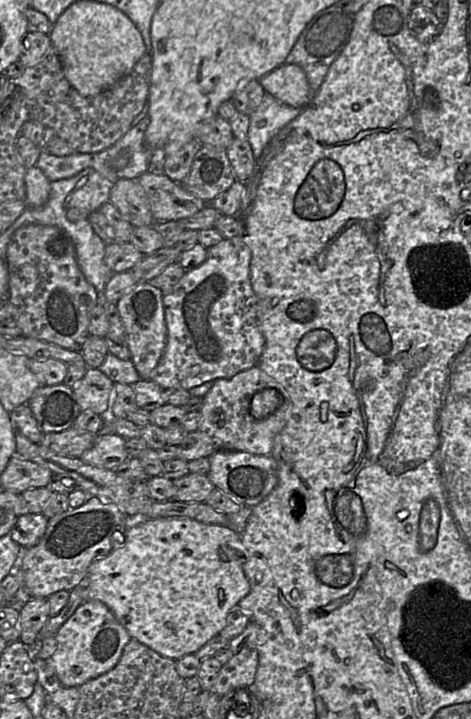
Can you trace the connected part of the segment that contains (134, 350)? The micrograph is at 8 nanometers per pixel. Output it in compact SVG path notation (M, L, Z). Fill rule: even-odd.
M138 282L116 303L130 350L130 360L135 366L140 380L149 380L166 346L167 327L163 306L163 293L149 282Z

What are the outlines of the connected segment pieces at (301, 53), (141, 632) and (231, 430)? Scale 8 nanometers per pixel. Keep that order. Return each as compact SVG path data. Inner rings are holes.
M336 4L320 11L306 25L286 57L285 64L296 64L306 73L309 85L313 90L313 98L323 83L330 66L341 54L350 38L354 15L345 12Z
M158 518L126 529L124 542L109 555L92 563L85 579L86 599L103 602L131 638L160 655L178 660L194 654L226 625L229 611L249 593L243 567L241 534L229 526L190 518Z
M260 367L243 370L230 379L213 381L208 393L203 397L200 409L199 431L207 434L217 450L246 451L255 455L271 455L275 438L286 424L290 410L290 398L281 385L267 375ZM264 388L274 388L281 394L280 407L269 417L257 420L250 414L253 395Z

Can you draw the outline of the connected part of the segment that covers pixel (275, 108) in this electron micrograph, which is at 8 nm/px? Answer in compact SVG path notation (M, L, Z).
M265 91L259 107L250 116L249 144L255 159L259 158L272 138L301 114L303 108L284 104Z

